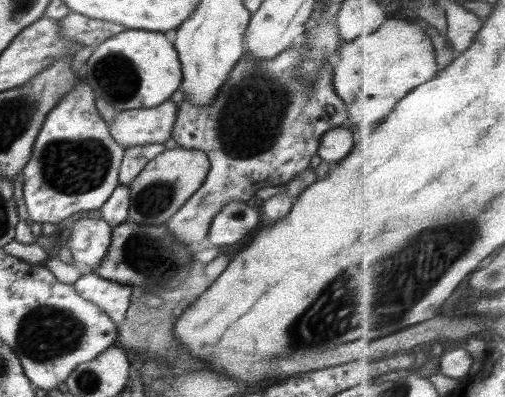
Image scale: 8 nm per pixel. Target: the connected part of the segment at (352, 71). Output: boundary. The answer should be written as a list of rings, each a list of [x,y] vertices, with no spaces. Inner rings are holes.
[[[393,17],[375,34],[357,36],[351,42],[343,42],[334,63],[333,88],[345,104],[345,110],[351,114],[349,124],[357,126],[379,127],[411,90],[437,79],[442,70],[429,29],[421,23],[409,19],[394,20]],[[353,94],[357,106],[353,106]]]

